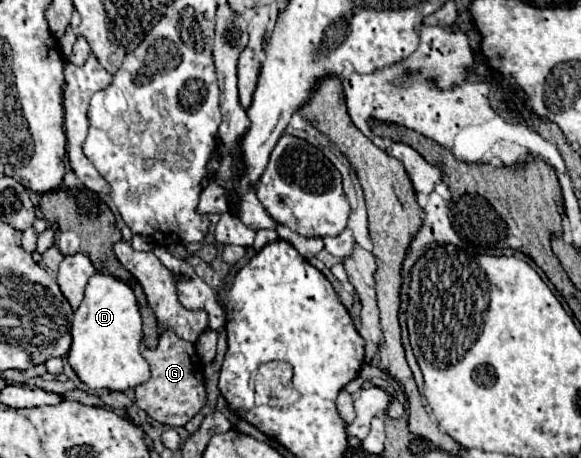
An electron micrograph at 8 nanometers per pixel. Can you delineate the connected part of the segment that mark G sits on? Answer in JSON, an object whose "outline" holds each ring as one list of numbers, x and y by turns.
{"outline":[[166,330,160,334,160,344,156,350,142,350,142,356,150,364,150,380,136,386,136,404,156,422,168,424,168,426,186,426,188,420,194,418,194,414,204,406,206,402,206,390,204,390,204,376,202,376,202,364,198,360,198,354,194,350,192,342,186,342,182,338,176,338,172,330]]}

